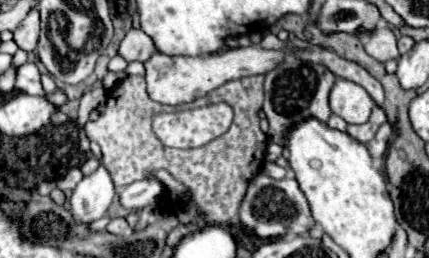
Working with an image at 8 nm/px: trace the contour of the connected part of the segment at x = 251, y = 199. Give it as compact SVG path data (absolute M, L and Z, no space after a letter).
M260 172L250 182L246 198L242 200L242 206L240 206L238 220L242 226L254 230L256 236L260 238L276 238L284 234L306 234L308 228L314 224L306 196L302 194L296 180L294 178L274 180L264 172Z

